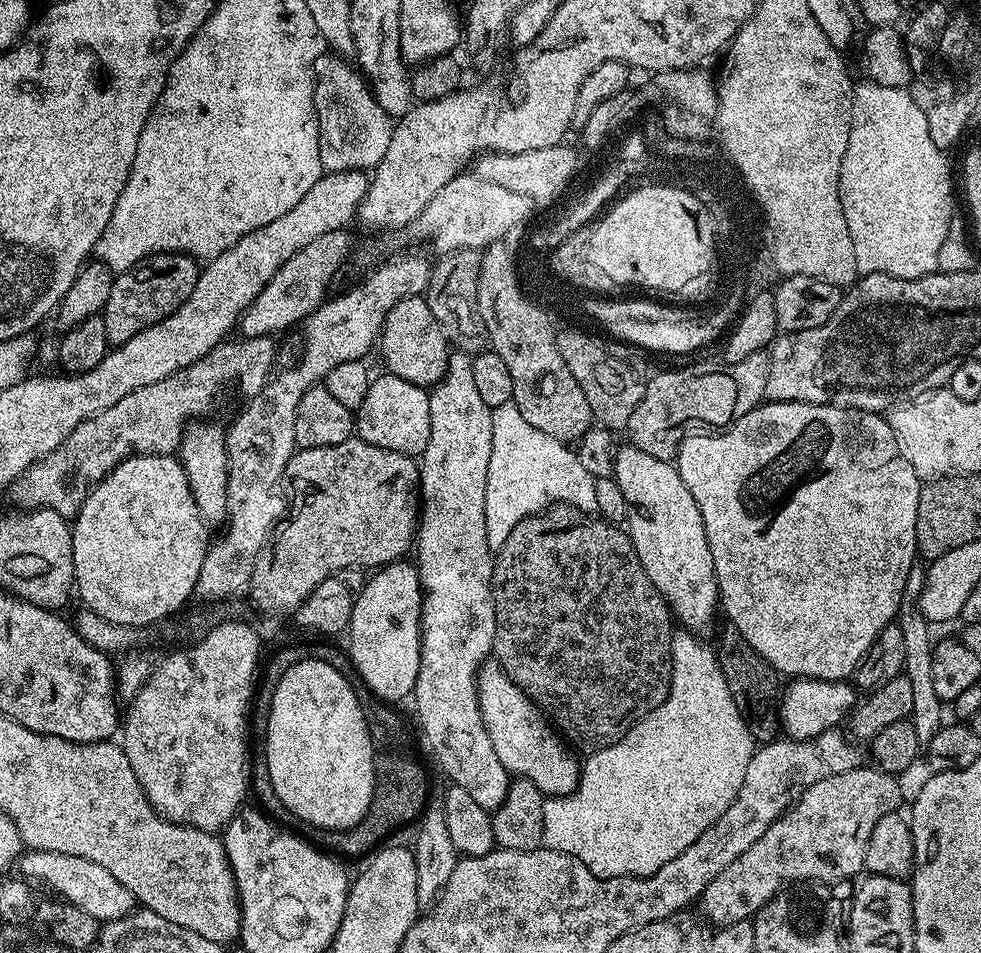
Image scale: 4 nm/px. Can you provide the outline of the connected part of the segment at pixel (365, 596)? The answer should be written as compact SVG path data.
M397 562L386 564L373 571L364 581L364 589L358 594L354 608L350 614L350 622L346 629L348 644L346 651L352 658L352 665L358 674L370 686L370 690L379 700L397 702L413 695L416 690L416 679L420 669L420 602L422 589L420 573L415 563Z

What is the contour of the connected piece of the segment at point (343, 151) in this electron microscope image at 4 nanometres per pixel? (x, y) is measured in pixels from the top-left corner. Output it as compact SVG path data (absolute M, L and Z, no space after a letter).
M321 54L316 60L314 83L312 86L312 106L316 112L316 130L320 143L320 161L325 173L364 172L376 167L376 163L386 154L394 127L393 121L378 106L372 97L371 87L365 84L355 71L348 69L349 61L336 54Z

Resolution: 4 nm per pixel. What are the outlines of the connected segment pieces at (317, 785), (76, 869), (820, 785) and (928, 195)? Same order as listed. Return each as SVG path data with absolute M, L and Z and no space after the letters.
M300 660L294 666L290 666L290 670L286 670L286 674L282 674L282 678L274 685L272 690L272 705L268 715L268 732L262 737L262 744L264 744L262 754L270 766L270 782L274 786L274 794L278 794L282 806L286 806L289 817L295 818L297 816L302 823L308 824L307 826L312 828L349 828L364 817L374 794L376 758L362 706L350 686L350 682L346 682L346 678L342 678L342 674L334 665L327 664L324 660Z
M25 851L18 861L19 875L29 881L37 880L48 888L53 888L55 895L85 911L101 922L117 920L123 916L131 916L137 907L135 898L110 874L110 870L98 866L98 862L90 862L90 858L74 858L74 854L58 854L57 852Z
M850 766L845 772L833 776L823 776L814 786L810 786L790 807L784 811L774 823L746 850L739 858L734 858L710 886L700 896L698 908L701 908L703 919L709 925L724 928L731 923L751 921L762 906L769 904L780 892L785 891L795 880L832 880L828 882L844 882L851 876L859 877L864 872L866 858L866 842L870 842L870 833L878 823L878 818L897 811L901 806L900 799L904 792L895 775L881 772L875 766L856 768Z
M873 82L857 83L852 93L850 142L840 167L840 201L854 242L854 262L860 274L890 274L913 280L938 269L938 250L954 219L952 212L951 167L944 166L939 152L928 140L924 117L913 107L905 88L882 86Z

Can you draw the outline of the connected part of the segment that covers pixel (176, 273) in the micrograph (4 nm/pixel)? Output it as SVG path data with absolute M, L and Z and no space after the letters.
M154 252L144 260L139 260L133 268L128 268L113 279L110 298L106 298L103 318L109 345L125 344L134 334L162 322L198 286L201 265L182 252Z

